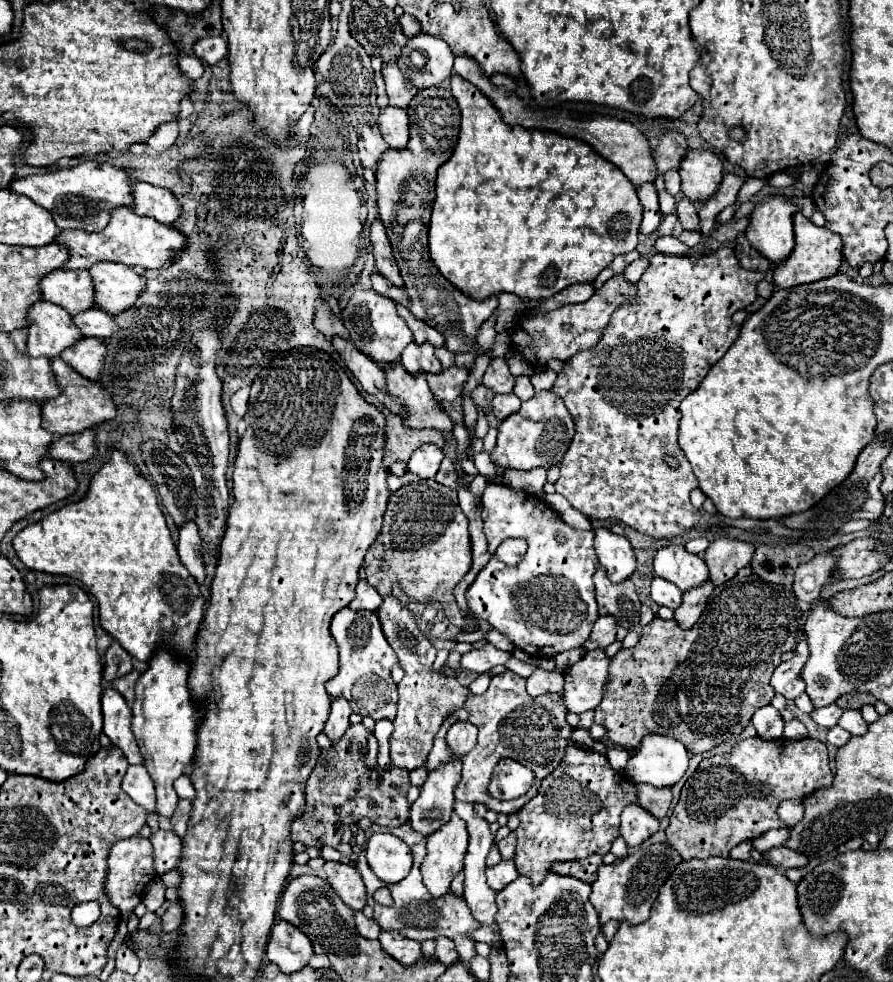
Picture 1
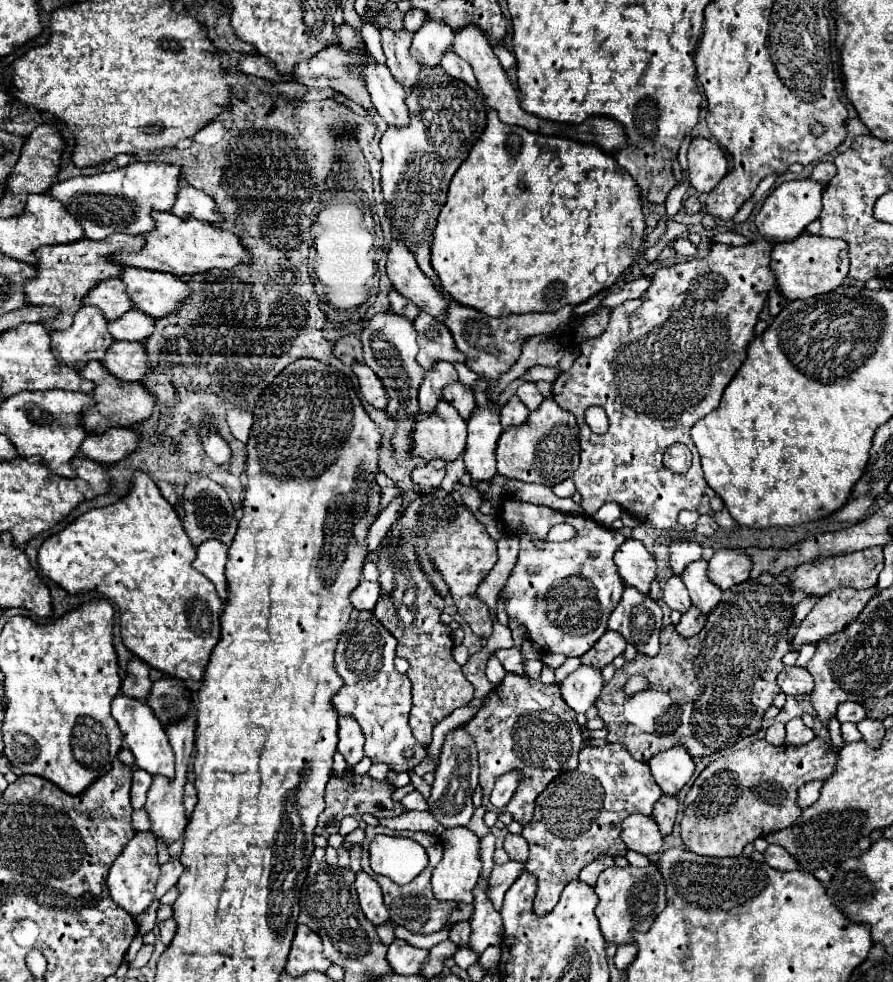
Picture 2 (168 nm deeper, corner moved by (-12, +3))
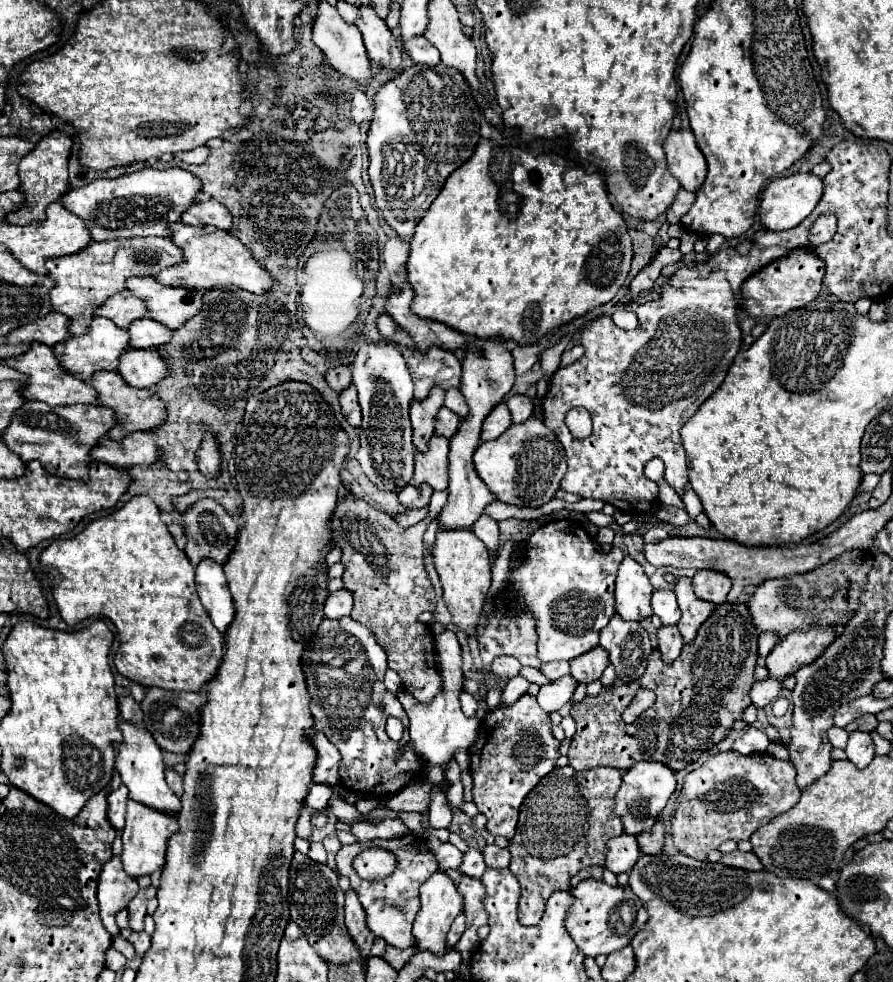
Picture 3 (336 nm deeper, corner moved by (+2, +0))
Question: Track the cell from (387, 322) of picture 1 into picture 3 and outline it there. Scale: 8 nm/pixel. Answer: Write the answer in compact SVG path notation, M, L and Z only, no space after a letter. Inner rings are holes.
M391 340L371 342L361 346L353 360L353 384L359 392L359 404L363 408L361 424L361 448L357 460L367 478L381 490L399 492L413 476L413 440L409 404L413 400L413 380L401 350Z

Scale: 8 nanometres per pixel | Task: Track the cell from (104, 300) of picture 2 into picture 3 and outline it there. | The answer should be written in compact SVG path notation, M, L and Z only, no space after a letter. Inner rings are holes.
M127 290L117 292L115 296L111 296L101 306L95 308L97 316L105 316L105 318L113 320L113 324L117 324L119 328L127 328L131 324L131 320L143 318L145 312L147 310L145 310L143 300L137 298L137 296L133 296Z

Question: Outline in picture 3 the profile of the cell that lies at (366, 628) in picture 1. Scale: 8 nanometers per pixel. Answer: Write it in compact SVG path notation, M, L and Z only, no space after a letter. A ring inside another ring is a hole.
M351 616L329 620L325 618L321 628L317 630L317 636L313 636L313 642L309 644L309 650L305 650L303 656L303 668L309 684L309 692L313 696L311 700L311 714L313 714L313 732L323 730L329 740L339 748L341 752L341 784L355 790L373 794L367 798L381 798L391 794L397 794L401 788L405 788L417 774L421 774L423 764L417 760L417 754L407 748L405 756L399 758L399 762L393 762L395 752L401 746L409 744L409 718L397 700L385 684L383 676L387 672L387 656L383 648L379 646L373 632L369 632L365 626L357 624ZM383 704L385 712L381 712L377 706ZM387 716L395 716L403 722L405 732L403 738L391 740L385 732L385 720Z

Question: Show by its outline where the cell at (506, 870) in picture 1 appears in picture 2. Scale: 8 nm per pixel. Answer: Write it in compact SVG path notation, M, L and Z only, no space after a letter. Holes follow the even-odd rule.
M507 861L505 865L495 865L489 875L489 887L487 897L493 901L493 907L499 911L503 905L505 891L515 883L515 877L519 877L523 871L523 865L517 861Z

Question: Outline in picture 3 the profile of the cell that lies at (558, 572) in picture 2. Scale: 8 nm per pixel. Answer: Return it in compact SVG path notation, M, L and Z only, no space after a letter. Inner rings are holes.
M551 520L527 538L525 556L521 558L519 566L511 570L507 592L511 594L511 606L515 614L523 612L535 618L535 632L539 636L537 656L541 662L573 660L599 644L599 630L615 614L613 582L621 560L623 552L617 546L613 546L609 552L603 552L577 520Z

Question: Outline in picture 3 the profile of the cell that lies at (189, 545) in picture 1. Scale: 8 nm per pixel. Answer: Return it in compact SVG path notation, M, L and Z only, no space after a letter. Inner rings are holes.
M203 558L195 566L195 584L199 598L211 616L213 626L223 634L233 620L235 608L221 564L211 558Z

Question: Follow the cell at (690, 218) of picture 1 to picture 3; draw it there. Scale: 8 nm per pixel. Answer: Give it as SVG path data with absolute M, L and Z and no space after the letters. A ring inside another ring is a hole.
M681 188L681 190L677 192L673 204L671 204L669 210L667 210L667 222L669 222L669 224L679 224L681 216L691 208L693 200L695 200L695 194L693 194L693 192L687 192L687 190Z

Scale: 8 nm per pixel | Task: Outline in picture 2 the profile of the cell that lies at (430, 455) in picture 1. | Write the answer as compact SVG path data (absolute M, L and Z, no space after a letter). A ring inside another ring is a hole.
M441 459L429 461L427 465L413 469L413 473L411 473L413 483L419 485L419 487L423 487L423 489L427 489L427 487L437 489L441 485L443 477L445 477L445 463Z

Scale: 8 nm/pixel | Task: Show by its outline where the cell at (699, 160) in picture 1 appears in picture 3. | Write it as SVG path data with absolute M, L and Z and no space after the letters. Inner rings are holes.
M691 130L671 132L665 140L665 154L669 172L679 180L681 188L697 192L707 176L707 162L699 150Z

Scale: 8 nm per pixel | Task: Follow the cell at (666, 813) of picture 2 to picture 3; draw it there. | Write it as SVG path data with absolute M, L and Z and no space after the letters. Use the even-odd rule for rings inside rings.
M657 818L651 830L645 830L637 836L637 842L641 846L643 854L661 854L663 848L663 820Z

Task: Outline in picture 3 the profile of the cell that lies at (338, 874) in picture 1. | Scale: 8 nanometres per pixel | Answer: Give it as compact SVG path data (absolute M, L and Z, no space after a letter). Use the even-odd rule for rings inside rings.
M349 888L345 892L345 924L349 928L349 936L359 944L361 948L361 956L369 958L369 950L373 946L373 932L367 928L367 920L365 920L365 910L361 908L359 896L357 892L353 892L353 888Z

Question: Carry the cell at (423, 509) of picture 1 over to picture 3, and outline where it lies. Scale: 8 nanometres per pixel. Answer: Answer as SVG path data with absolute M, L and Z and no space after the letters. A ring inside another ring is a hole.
M441 528L437 530L437 538L433 544L433 564L437 568L443 586L443 600L451 612L455 630L475 636L485 594L491 586L491 564L489 564L489 554L485 544L471 530Z

